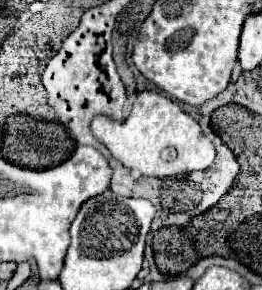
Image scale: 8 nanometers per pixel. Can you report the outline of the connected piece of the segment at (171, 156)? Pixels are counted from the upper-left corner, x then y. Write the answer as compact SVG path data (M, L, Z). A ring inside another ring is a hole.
M155 90L137 92L131 114L123 122L109 120L105 114L95 116L91 120L91 132L119 164L143 178L167 178L183 172L207 170L215 160L215 146L205 138L197 120L175 104L175 100Z

